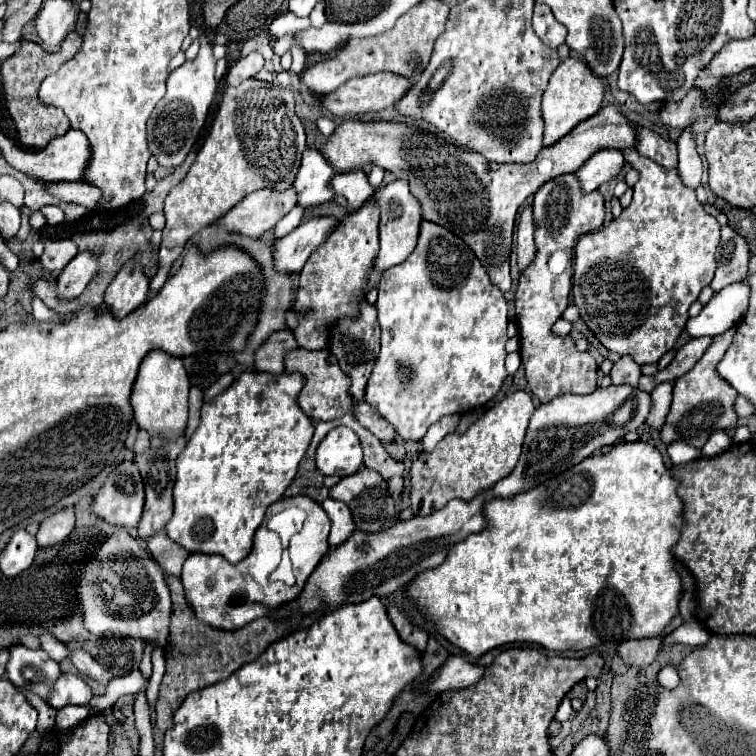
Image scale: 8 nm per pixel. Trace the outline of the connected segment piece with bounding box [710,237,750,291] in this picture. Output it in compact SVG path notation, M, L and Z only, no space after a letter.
M740 237L740 247L718 247L716 251L716 275L712 281L712 289L720 291L726 285L732 285L736 281L742 281L746 277L746 269L748 269L748 245L746 241Z

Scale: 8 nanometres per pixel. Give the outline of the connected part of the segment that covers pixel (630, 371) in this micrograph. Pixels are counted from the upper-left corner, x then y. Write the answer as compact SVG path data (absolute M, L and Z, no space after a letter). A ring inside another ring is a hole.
M620 357L620 359L614 363L614 367L610 369L610 379L612 379L614 385L626 383L626 385L636 387L640 375L642 375L642 373L640 373L640 365L636 365L630 357Z

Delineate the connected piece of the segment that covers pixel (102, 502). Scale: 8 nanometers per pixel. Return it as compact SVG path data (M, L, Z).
M122 461L116 469L112 469L110 475L106 477L104 485L100 487L100 491L94 495L94 499L90 503L90 511L94 515L98 515L100 519L104 519L110 525L128 527L128 529L138 527L142 509L144 509L144 483L142 483L142 477L140 477L134 461Z

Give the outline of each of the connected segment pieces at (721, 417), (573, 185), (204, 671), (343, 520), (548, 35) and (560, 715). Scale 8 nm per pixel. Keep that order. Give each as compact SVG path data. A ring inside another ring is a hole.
M734 329L726 331L724 335L714 337L714 343L708 347L708 351L702 355L702 359L694 365L694 369L690 369L688 373L684 373L682 377L676 379L672 407L666 417L666 423L660 429L660 439L664 445L670 445L674 441L684 441L692 447L702 449L706 439L714 431L718 431L718 429L726 431L726 429L736 427L738 415L734 411L734 399L738 393L734 391L734 387L728 387L728 383L720 381L720 377L716 375L716 363L724 357L728 345L732 343L732 335L734 335Z
M568 173L544 183L534 195L536 257L520 273L516 289L516 323L520 331L520 355L532 393L548 403L560 393L588 395L596 391L596 359L580 353L570 335L554 335L552 325L568 307L572 287L572 251L582 235L602 227L604 199L598 191L582 195L578 179Z
M168 575L168 585L170 585L170 591L172 591L172 637L170 637L170 643L172 647L164 651L166 655L166 663L168 663L168 671L174 671L174 673L180 673L180 675L166 675L162 679L162 685L160 685L160 693L158 693L158 699L156 699L156 725L160 731L166 731L170 725L172 725L172 713L180 707L180 703L184 701L184 697L190 693L190 691L196 691L198 687L208 687L208 685L214 685L216 681L220 679L226 679L228 675L232 675L238 667L242 667L244 663L250 663L254 661L270 643L278 641L280 637L284 637L290 629L294 629L302 615L300 613L294 613L290 619L282 619L282 621L274 621L270 617L260 617L236 631L218 631L210 625L204 625L202 621L198 621L194 617L194 611L190 609L188 601L184 599L184 587L182 587L182 581L178 577L172 577Z
M326 499L322 503L322 507L328 513L328 517L332 519L332 531L330 531L330 537L328 537L330 547L338 547L356 529L352 513L350 513L350 509L342 501L336 501L336 499Z
M548 5L534 7L532 27L534 27L534 33L540 37L540 41L552 49L562 45L566 39L566 27L554 19Z
M565 697L558 707L555 715L555 720L557 720L558 722L566 721L570 718L572 713L573 708L571 706L571 700L568 697Z

